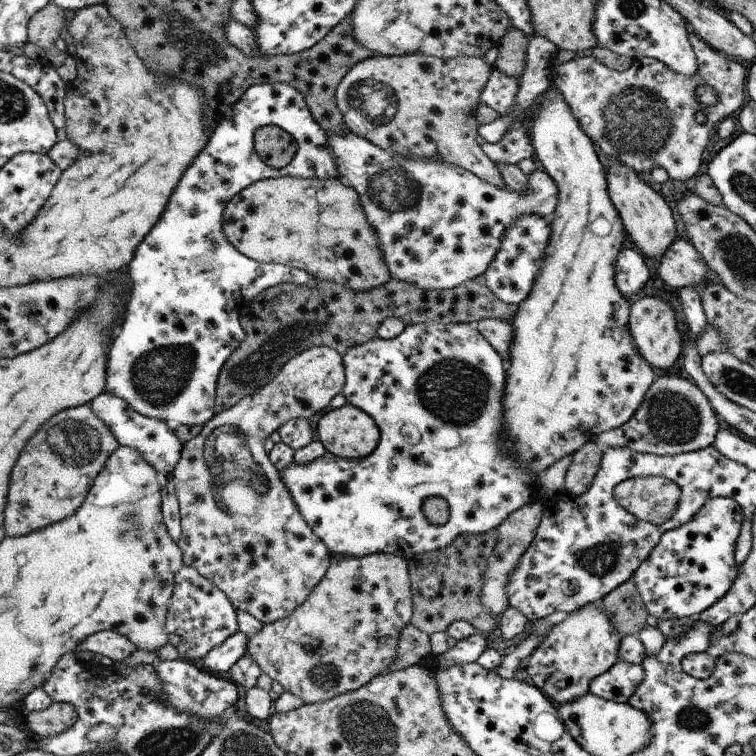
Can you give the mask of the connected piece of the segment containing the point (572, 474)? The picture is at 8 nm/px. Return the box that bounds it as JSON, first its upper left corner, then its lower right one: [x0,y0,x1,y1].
[565,440,603,496]

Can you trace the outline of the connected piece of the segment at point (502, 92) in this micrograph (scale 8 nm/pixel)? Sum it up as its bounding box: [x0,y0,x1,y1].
[480,68,521,116]

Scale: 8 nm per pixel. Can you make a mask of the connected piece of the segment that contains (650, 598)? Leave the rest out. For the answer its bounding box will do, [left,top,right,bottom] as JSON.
[633,497,743,618]

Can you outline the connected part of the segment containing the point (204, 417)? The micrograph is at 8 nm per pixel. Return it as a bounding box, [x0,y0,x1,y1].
[90,83,338,476]

